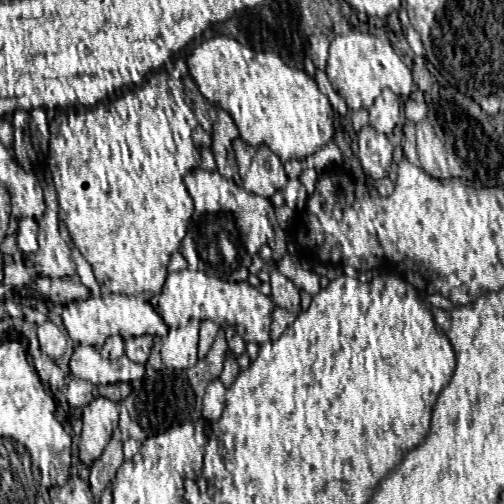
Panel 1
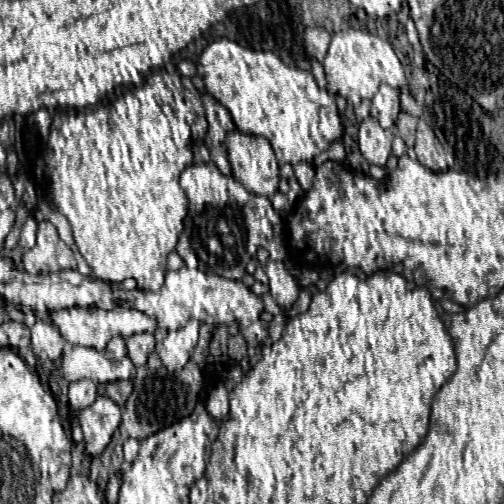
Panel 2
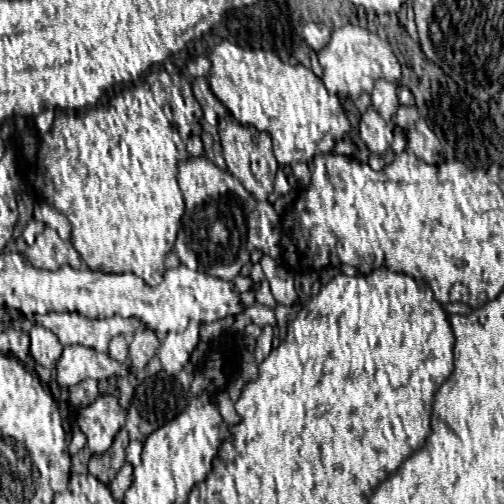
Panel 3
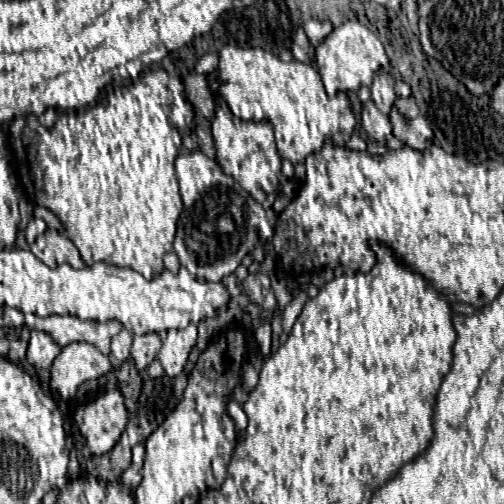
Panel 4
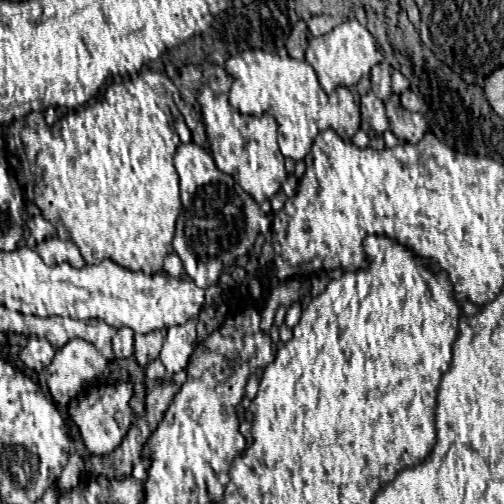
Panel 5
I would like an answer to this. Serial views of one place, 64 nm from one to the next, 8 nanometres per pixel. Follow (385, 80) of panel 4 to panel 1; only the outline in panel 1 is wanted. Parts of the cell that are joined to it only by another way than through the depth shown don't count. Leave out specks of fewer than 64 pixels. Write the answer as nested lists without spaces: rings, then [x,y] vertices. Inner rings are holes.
[[[382,94],[370,108],[370,126],[376,128],[380,134],[390,136],[398,124],[400,124],[400,100],[396,96],[392,100]]]

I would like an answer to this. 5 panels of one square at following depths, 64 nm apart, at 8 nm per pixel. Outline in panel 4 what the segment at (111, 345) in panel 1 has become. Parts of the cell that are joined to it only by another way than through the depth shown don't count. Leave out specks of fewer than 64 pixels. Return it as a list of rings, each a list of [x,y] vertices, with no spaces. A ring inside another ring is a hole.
[[[122,330],[112,338],[112,356],[118,362],[126,362],[130,356],[130,344],[132,344],[132,334],[128,330]]]

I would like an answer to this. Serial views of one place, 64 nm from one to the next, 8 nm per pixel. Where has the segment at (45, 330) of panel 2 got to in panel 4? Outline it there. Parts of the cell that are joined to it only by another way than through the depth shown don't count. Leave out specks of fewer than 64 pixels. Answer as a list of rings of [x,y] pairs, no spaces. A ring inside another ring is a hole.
[[[32,330],[30,342],[28,342],[28,352],[26,358],[36,366],[36,368],[50,368],[54,358],[60,354],[60,346],[48,336],[48,332],[42,330]]]

